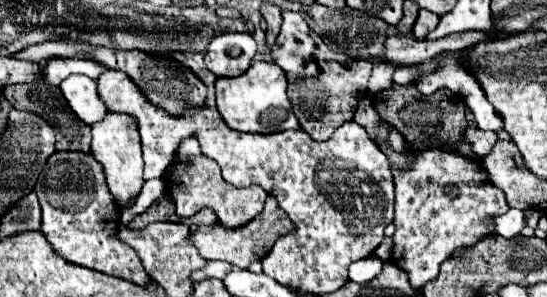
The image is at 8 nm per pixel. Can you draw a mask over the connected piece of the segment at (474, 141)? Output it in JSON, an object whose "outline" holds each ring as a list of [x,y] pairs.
{"outline":[[[465,108],[465,118],[467,118],[467,128],[465,128],[465,134],[463,134],[463,142],[467,142],[471,146],[475,156],[485,158],[491,152],[491,148],[495,146],[497,134],[477,128],[475,116],[473,116],[473,112],[469,108]]]}

